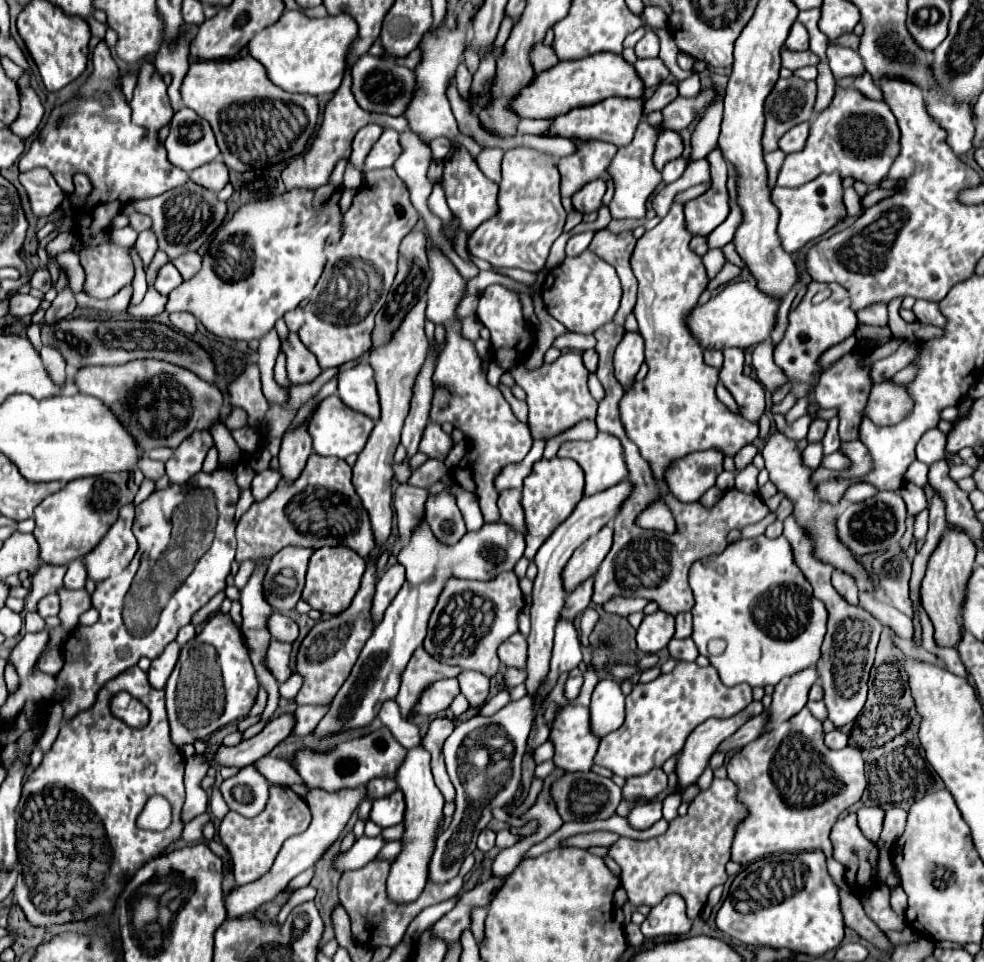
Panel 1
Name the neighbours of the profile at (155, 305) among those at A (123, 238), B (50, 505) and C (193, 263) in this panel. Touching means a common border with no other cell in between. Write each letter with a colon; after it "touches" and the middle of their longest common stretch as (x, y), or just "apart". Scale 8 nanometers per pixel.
A: apart
B: apart
C: apart

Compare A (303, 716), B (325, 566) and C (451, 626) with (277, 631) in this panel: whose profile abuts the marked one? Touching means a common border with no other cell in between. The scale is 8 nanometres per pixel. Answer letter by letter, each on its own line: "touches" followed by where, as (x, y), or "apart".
A: apart
B: apart
C: apart

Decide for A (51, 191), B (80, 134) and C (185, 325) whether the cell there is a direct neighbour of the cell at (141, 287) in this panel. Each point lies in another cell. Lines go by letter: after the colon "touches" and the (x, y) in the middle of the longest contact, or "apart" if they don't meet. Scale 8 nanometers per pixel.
A: apart
B: touches (133, 264)
C: apart

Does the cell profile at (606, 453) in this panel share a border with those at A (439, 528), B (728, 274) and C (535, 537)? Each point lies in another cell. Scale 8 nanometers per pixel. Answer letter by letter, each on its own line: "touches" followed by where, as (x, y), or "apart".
A: apart
B: apart
C: touches (579, 467)

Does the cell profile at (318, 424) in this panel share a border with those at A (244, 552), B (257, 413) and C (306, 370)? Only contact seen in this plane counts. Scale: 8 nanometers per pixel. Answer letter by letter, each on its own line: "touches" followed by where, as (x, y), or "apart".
A: touches (328, 456)
B: apart
C: apart

